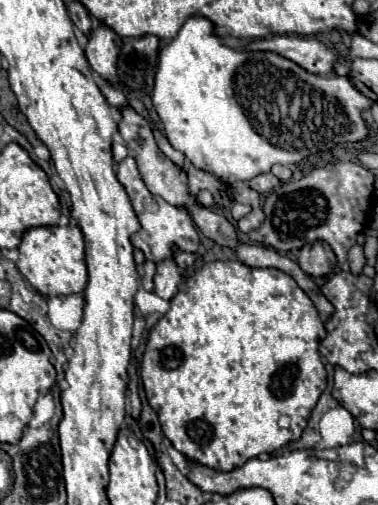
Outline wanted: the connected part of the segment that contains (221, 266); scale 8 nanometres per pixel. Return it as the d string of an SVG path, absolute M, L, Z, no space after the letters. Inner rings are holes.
M238 259L206 263L202 269L198 269L194 275L190 275L180 285L178 295L170 301L170 311L152 329L152 333L148 337L148 343L146 343L144 357L142 357L142 365L140 365L140 375L142 375L146 399L152 407L152 411L156 411L156 415L160 419L164 437L186 459L190 459L194 463L200 463L204 467L212 467L216 471L234 471L236 467L242 467L248 459L258 457L260 453L274 453L282 445L300 439L300 435L302 435L302 431L308 423L306 417L310 417L314 405L318 403L320 395L326 389L326 369L324 369L324 365L320 361L320 353L318 353L320 337L322 337L320 315L318 315L316 307L312 305L312 301L308 299L308 295L296 285L296 281L290 275L286 275L278 269L250 269L244 263L240 263ZM282 415L288 415L290 421L292 421L288 429L282 429L278 425L278 419Z

